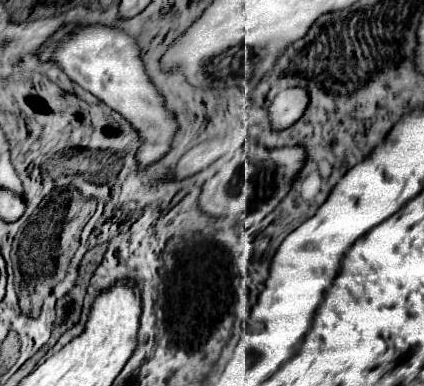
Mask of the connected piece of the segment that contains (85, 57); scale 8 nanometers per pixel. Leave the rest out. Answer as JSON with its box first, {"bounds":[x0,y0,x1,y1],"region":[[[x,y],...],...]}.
{"bounds":[41,25,179,167],"region":[[[89,25],[77,29],[75,33],[73,31],[75,27],[61,29],[47,45],[41,61],[55,59],[75,83],[97,95],[117,113],[121,113],[133,125],[139,141],[143,143],[137,151],[139,167],[153,167],[173,149],[173,139],[179,131],[179,125],[175,113],[167,107],[165,97],[147,75],[141,47],[131,35],[103,25]]]}

